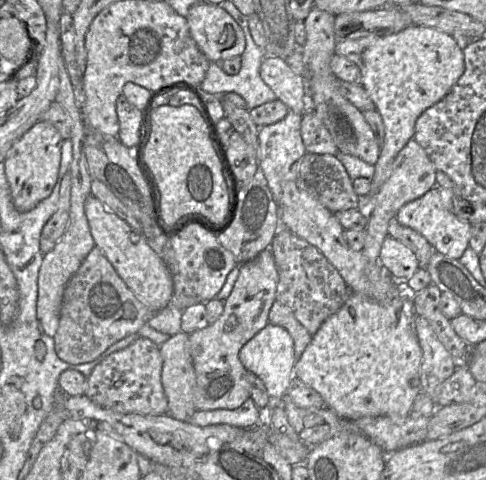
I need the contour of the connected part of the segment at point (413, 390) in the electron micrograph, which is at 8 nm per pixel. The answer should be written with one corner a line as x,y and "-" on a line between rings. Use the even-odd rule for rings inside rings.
352,293
344,305
336,313
327,318
318,331
312,336
311,342
295,363
294,376
298,377
305,384
317,391
323,398
325,406
333,410
339,417
356,420
361,417
385,415
389,416
391,419
406,419
410,415
415,397
422,391
420,384
422,357
422,349
413,325
413,303
411,301
406,298
402,308
396,308
389,304
381,304
366,295

